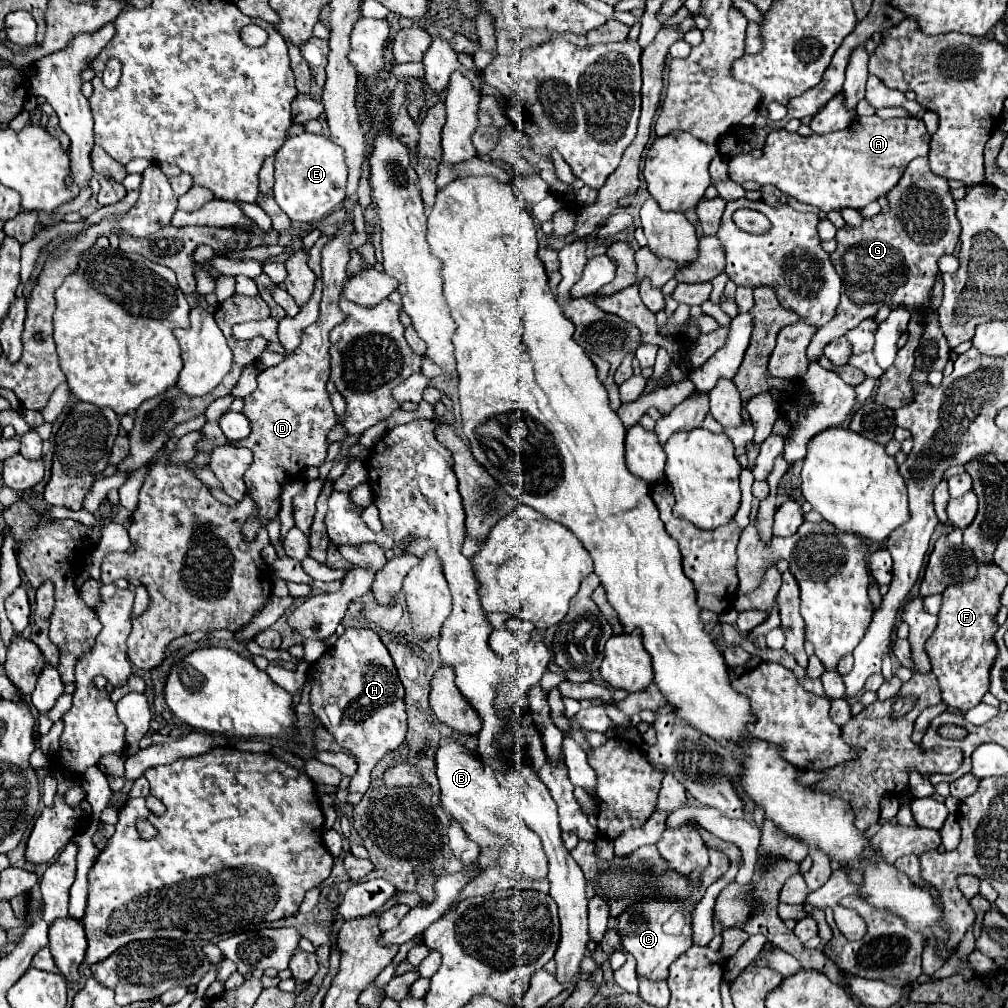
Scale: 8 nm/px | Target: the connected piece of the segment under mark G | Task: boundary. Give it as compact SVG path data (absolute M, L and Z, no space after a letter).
M928 158L912 160L910 166L906 166L898 186L894 186L894 190L890 190L890 194L886 194L886 200L890 206L886 212L878 212L876 216L862 220L860 226L844 224L836 232L838 248L830 254L830 262L832 262L834 270L838 272L838 276L842 278L842 298L840 298L834 320L830 320L826 326L822 326L806 348L806 358L810 364L820 360L822 348L826 344L830 344L834 338L840 338L846 334L846 322L858 324L868 316L872 318L882 304L890 304L890 306L906 304L908 308L922 304L922 302L926 304L930 300L930 292L932 292L932 286L936 280L934 276L938 272L938 258L942 254L954 252L954 248L958 244L960 222L956 218L954 198L950 194L948 182L944 178L938 178L932 174L932 170L928 166Z

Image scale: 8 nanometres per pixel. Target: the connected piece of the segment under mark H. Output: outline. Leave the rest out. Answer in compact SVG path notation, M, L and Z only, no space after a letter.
M346 628L346 632L328 648L314 664L308 668L308 678L312 684L310 690L310 710L320 718L324 728L336 738L340 748L356 758L360 770L352 776L350 792L366 792L370 784L370 772L376 762L394 752L406 736L406 710L404 710L404 688L394 670L394 662L382 644L380 636L370 628Z

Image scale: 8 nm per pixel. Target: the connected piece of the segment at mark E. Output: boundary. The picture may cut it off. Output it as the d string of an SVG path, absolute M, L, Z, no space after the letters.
M310 132L292 136L276 152L274 172L274 198L278 206L294 222L320 222L326 214L336 210L346 196L348 168L344 162L344 150L328 136L316 136Z

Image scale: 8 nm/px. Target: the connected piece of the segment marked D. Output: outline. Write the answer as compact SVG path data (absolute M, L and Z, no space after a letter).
M352 224L342 228L336 238L324 246L322 250L322 302L318 320L302 332L302 340L294 352L286 354L278 366L266 368L258 374L256 390L244 398L242 414L250 418L252 434L246 440L236 442L236 448L248 448L254 454L254 462L246 470L246 496L254 496L254 500L262 506L262 512L254 514L244 522L242 536L246 540L254 540L256 532L264 528L272 518L280 512L280 492L282 486L290 480L296 480L300 472L308 466L320 466L326 458L328 430L338 422L330 404L330 396L326 392L326 382L330 376L330 340L328 334L334 326L344 322L344 314L338 308L342 298L342 288L346 280L346 264L350 260L350 250L346 248L346 238L352 232Z

